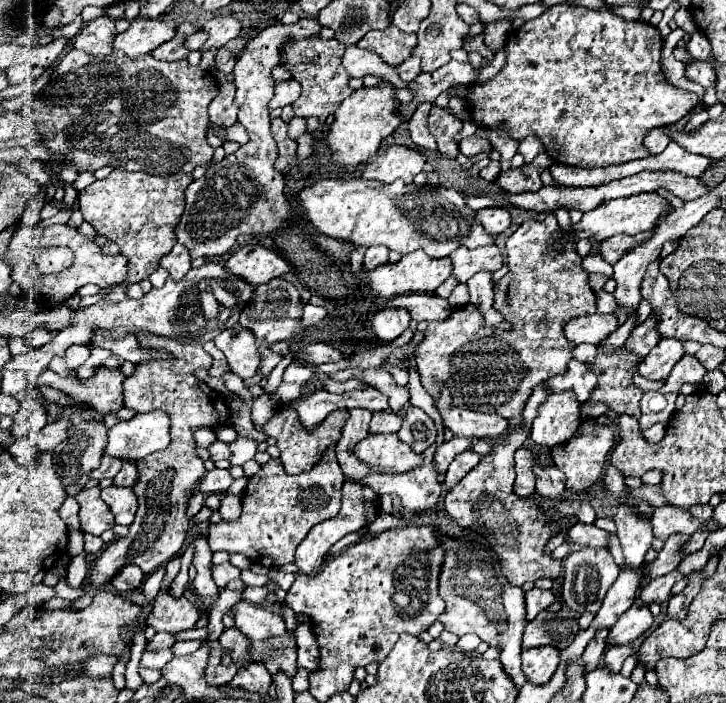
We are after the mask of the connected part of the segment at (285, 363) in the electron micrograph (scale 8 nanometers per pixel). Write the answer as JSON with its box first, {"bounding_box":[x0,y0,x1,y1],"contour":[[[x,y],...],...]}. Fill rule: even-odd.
{"bounding_box":[265,349,295,395],"contour":[[[290,349],[290,352],[283,357],[283,359],[278,363],[278,365],[274,368],[274,370],[268,376],[268,382],[265,386],[265,391],[269,395],[272,395],[276,392],[278,386],[282,383],[282,376],[285,369],[289,366],[289,364],[294,360],[295,354]]]}

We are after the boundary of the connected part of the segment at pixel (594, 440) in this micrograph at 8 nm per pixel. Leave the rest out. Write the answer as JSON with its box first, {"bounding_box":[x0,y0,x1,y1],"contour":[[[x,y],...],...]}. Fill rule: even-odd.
{"bounding_box":[552,420,614,492],"contour":[[[584,420],[580,430],[582,430],[580,436],[570,438],[568,442],[556,446],[552,451],[554,464],[566,474],[568,490],[574,490],[574,492],[586,490],[590,484],[594,484],[602,476],[606,456],[614,446],[614,428],[610,426],[592,426],[590,420]]]}

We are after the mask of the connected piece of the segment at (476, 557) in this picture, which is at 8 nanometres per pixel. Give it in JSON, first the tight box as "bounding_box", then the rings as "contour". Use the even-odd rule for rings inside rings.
{"bounding_box":[438,536,526,686],"contour":[[[440,536],[440,548],[444,550],[444,562],[440,570],[438,590],[440,598],[446,602],[444,612],[438,620],[444,624],[444,630],[464,636],[468,632],[478,634],[490,646],[500,648],[500,662],[516,686],[524,686],[526,678],[522,672],[520,660],[520,634],[526,622],[526,604],[524,590],[512,586],[502,574],[502,560],[494,548],[478,546],[476,542],[466,542],[454,536]]]}

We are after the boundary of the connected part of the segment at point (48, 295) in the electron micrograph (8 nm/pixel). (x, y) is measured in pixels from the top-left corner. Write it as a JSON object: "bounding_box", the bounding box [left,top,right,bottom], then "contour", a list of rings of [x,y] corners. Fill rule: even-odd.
{"bounding_box":[4,224,128,308],"contour":[[[62,224],[62,226],[22,226],[16,228],[16,232],[10,238],[10,244],[4,252],[4,262],[10,264],[12,268],[12,280],[16,284],[22,286],[22,294],[36,302],[36,306],[44,306],[50,308],[52,304],[64,304],[72,294],[78,292],[80,286],[84,284],[96,284],[96,286],[112,286],[118,284],[126,278],[126,264],[128,260],[122,258],[122,254],[118,256],[104,256],[100,246],[88,238],[84,238],[76,228]],[[56,246],[64,246],[70,248],[74,252],[74,264],[68,266],[66,270],[58,272],[58,274],[42,274],[38,270],[38,264],[32,260],[32,254],[36,250],[44,250],[44,248],[56,248]]]}

